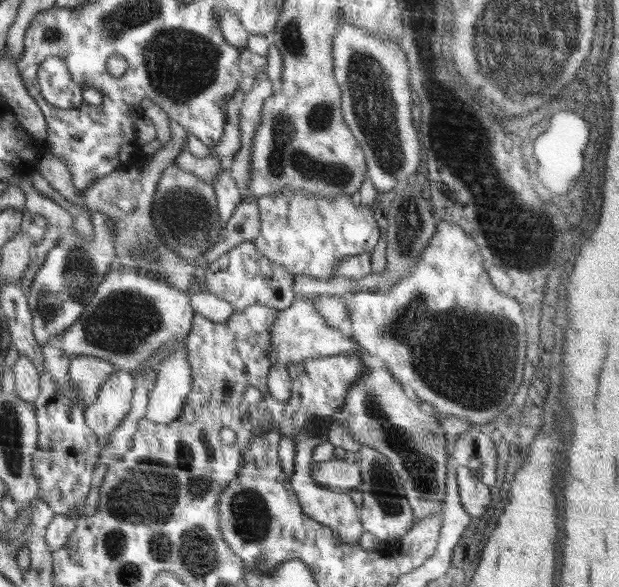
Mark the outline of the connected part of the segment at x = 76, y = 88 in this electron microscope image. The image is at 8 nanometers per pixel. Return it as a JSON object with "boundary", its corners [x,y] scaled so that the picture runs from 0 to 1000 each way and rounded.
{"boundary":[[[74,97],[63,109],[60,141],[73,172],[100,189],[115,189],[134,179],[131,147],[111,128],[107,107],[99,97]]]}

